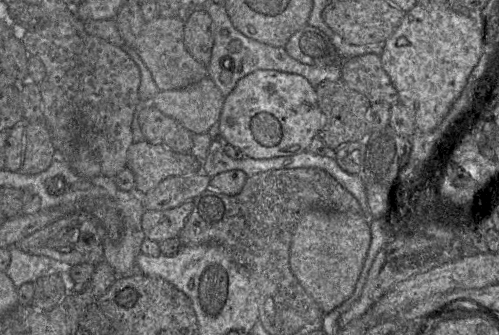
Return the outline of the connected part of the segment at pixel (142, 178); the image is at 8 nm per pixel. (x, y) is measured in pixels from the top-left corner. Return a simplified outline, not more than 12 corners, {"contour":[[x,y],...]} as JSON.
{"contour":[[146,140],[130,145],[127,166],[141,196],[170,176],[201,171],[191,153]]}

